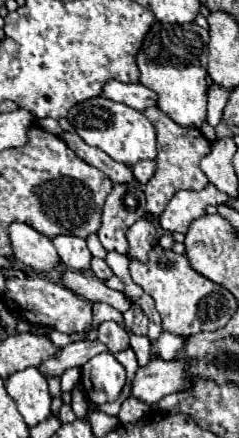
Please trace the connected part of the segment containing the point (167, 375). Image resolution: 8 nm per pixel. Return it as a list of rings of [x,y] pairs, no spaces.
[[[151,359],[145,367],[137,369],[129,395],[151,405],[163,399],[165,395],[183,389],[185,375],[187,375],[185,361]]]

